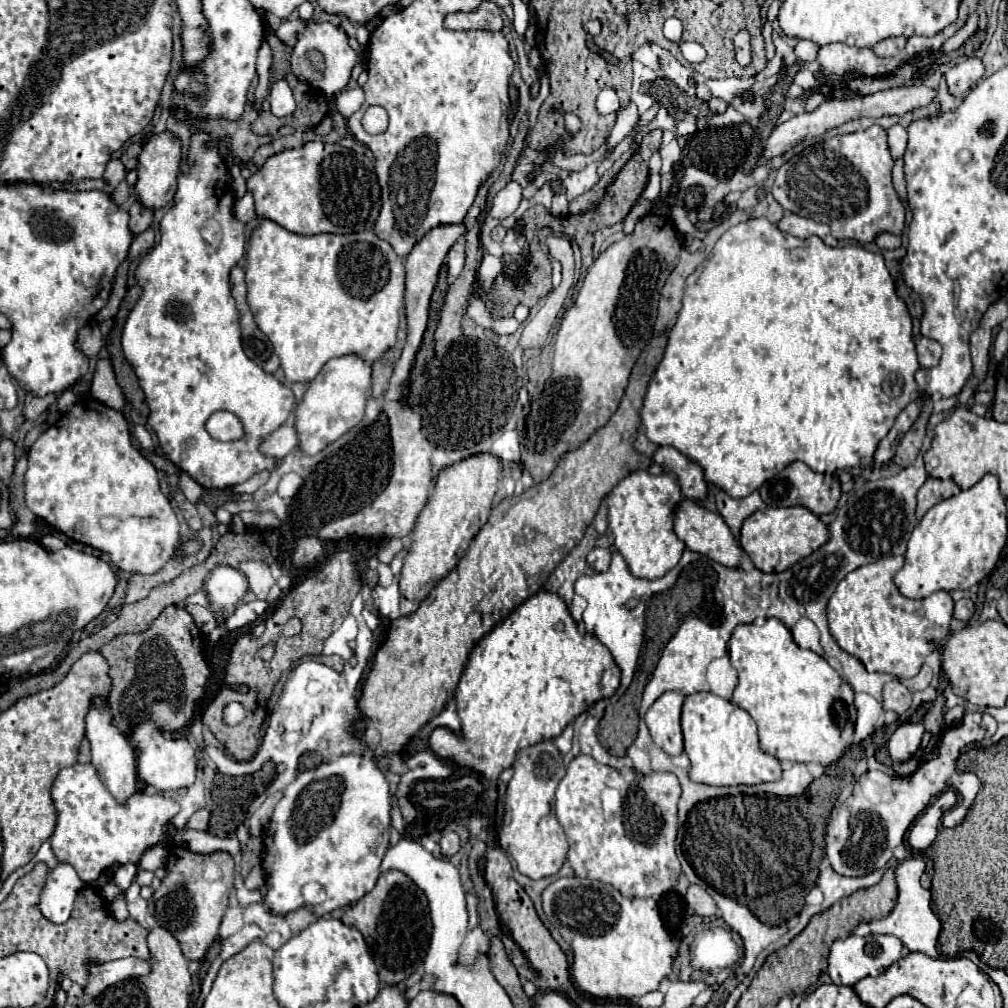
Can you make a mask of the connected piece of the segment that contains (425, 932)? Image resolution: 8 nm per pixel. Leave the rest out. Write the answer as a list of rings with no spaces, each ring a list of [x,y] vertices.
[[[383,871],[371,893],[345,909],[341,921],[363,933],[383,985],[395,987],[421,965],[431,941],[431,917],[425,893],[401,871]]]

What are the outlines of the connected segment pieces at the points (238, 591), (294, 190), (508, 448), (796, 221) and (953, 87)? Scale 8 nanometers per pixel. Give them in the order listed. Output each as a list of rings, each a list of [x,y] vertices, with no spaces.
[[[219,565],[207,575],[205,589],[213,607],[237,605],[239,599],[247,593],[247,579],[237,569]]]
[[[323,141],[305,143],[299,149],[277,153],[265,161],[265,165],[247,179],[247,191],[253,195],[255,213],[261,219],[271,219],[297,235],[319,235],[319,233],[357,233],[371,229],[377,219],[381,193],[373,169],[373,159],[367,155],[353,153],[341,145]]]
[[[513,431],[505,433],[491,449],[493,455],[497,455],[501,461],[505,463],[511,463],[511,461],[517,461],[519,459],[519,441],[515,437]]]
[[[785,213],[783,219],[777,223],[777,227],[779,227],[783,233],[789,233],[789,235],[793,235],[793,237],[811,237],[811,235],[817,235],[817,237],[821,237],[827,245],[831,245],[831,247],[837,245],[837,239],[831,237],[829,225],[815,223],[815,221],[811,221],[811,219],[805,219],[805,217],[799,217],[799,215],[793,215],[793,213]]]
[[[975,57],[961,59],[945,75],[949,93],[961,101],[975,87],[975,83],[983,77],[983,73],[985,73],[985,69],[983,69],[981,59],[975,59]]]

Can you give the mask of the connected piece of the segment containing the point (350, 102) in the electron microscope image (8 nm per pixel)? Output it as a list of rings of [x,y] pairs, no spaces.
[[[357,87],[357,89],[345,89],[345,91],[341,91],[341,93],[337,95],[337,99],[335,99],[337,111],[339,111],[345,119],[349,119],[355,111],[359,111],[359,107],[363,105],[363,101],[365,101],[365,97],[363,97],[363,89],[361,89],[361,87]]]

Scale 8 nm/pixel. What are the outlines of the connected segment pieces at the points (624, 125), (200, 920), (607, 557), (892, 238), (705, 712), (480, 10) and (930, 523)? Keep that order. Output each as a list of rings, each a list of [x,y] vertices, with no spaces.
[[[629,103],[625,109],[617,111],[617,123],[609,135],[609,141],[607,141],[607,155],[611,155],[615,151],[615,147],[625,139],[625,135],[635,127],[637,123],[637,107],[633,103]]]
[[[175,847],[167,859],[165,871],[167,875],[155,891],[155,919],[179,941],[181,951],[189,961],[201,961],[217,939],[219,923],[227,909],[235,875],[233,857],[227,853],[201,855]]]
[[[595,547],[589,555],[587,555],[587,563],[589,567],[593,567],[595,571],[607,571],[609,569],[609,563],[611,563],[611,551],[609,549],[601,549],[601,547]]]
[[[881,233],[875,237],[875,245],[879,249],[897,249],[901,245],[901,237],[893,233]]]
[[[713,693],[689,695],[683,703],[681,727],[685,753],[691,759],[691,781],[705,785],[757,785],[781,777],[779,761],[759,749],[755,721],[747,711],[739,709],[731,701]]]
[[[481,1],[475,11],[463,13],[455,11],[445,17],[447,29],[487,29],[487,31],[501,31],[501,9],[493,1]]]
[[[985,475],[971,489],[965,489],[927,511],[927,515],[911,533],[905,565],[895,575],[895,585],[899,593],[909,599],[925,599],[941,589],[969,589],[993,571],[1005,543],[1005,497],[999,491],[997,477]]]

